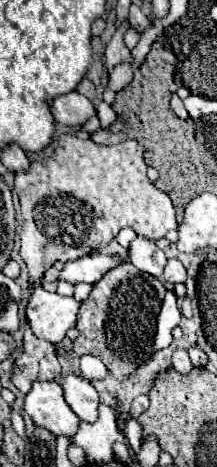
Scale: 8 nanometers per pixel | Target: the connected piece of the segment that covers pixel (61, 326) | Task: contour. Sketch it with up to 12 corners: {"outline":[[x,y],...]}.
{"outline":[[38,286],[26,318],[34,334],[58,344],[76,326],[80,302]]}

